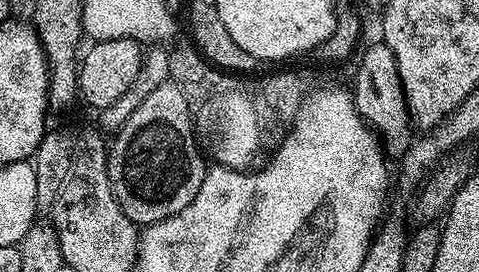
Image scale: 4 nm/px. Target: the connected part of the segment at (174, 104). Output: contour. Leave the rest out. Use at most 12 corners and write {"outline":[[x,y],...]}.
{"outline":[[157,86],[114,133],[121,210],[156,224],[197,198],[208,167],[189,102]]}

